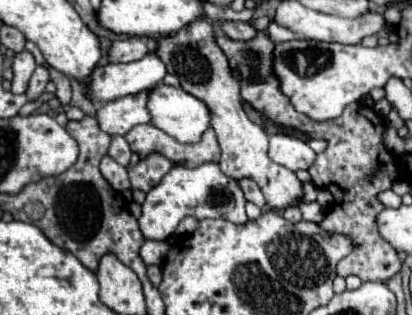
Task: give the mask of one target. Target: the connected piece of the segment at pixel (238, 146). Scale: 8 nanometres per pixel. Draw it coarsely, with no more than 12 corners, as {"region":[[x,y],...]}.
{"region":[[202,18],[158,36],[156,54],[208,104],[220,170],[252,178],[270,208],[302,198],[294,172],[268,158],[240,86]]}

